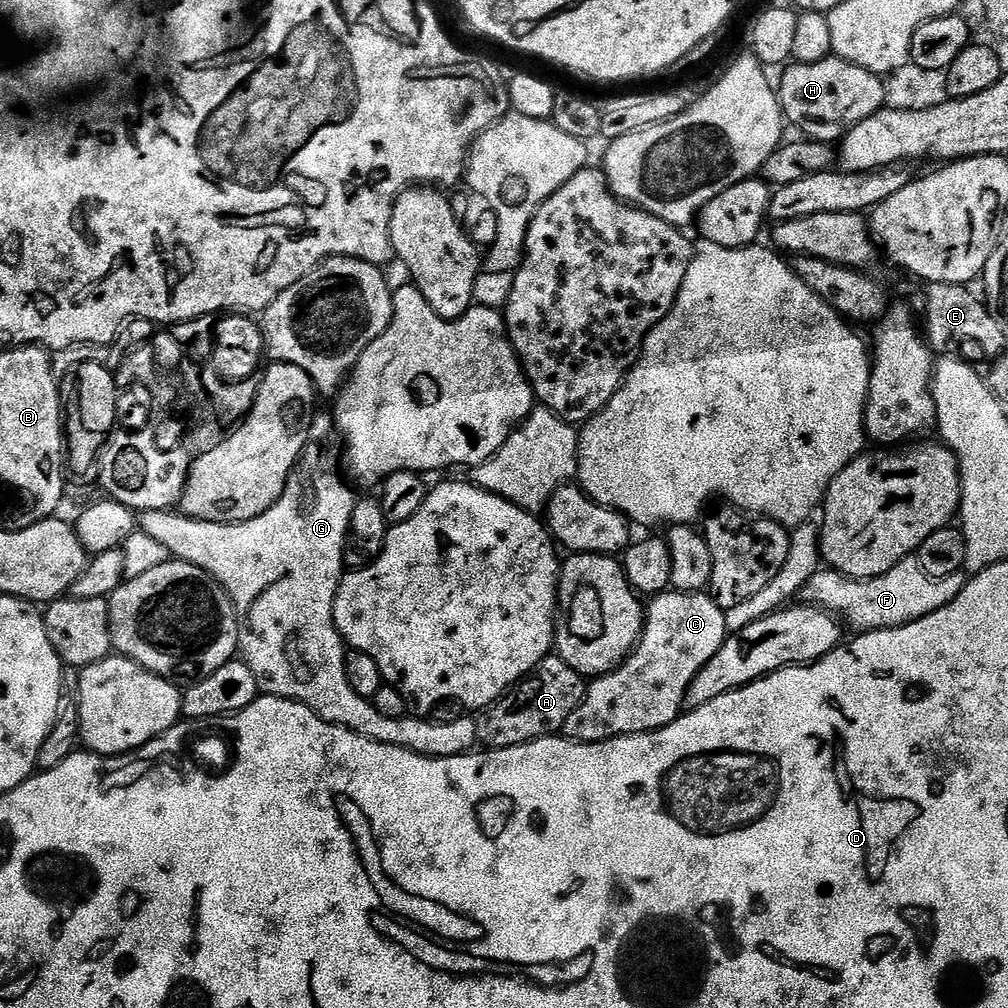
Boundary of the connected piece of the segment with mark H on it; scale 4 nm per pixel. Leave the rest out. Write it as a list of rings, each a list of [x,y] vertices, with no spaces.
[[[835,54],[822,62],[789,63],[778,80],[780,110],[789,125],[797,128],[797,133],[810,140],[839,142],[844,139],[858,122],[870,118],[885,107],[884,83],[862,66],[854,66]]]

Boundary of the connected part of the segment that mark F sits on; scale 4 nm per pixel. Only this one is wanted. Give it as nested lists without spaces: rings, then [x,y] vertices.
[[[909,558],[886,570],[886,574],[869,580],[855,580],[853,576],[844,576],[841,572],[831,570],[818,571],[814,578],[810,578],[810,582],[806,582],[802,600],[805,605],[823,608],[832,613],[847,627],[849,624],[856,628],[852,630],[857,633],[877,632],[887,628],[901,628],[926,614],[934,614],[934,610],[954,602],[965,583],[963,571],[950,574],[946,578],[930,578],[930,574],[922,570],[915,558]]]

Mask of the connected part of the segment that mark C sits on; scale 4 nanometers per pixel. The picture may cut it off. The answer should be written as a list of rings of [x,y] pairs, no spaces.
[[[673,525],[667,529],[664,536],[668,545],[671,560],[671,587],[674,590],[662,592],[653,597],[645,609],[644,631],[633,653],[624,663],[604,676],[597,676],[588,685],[588,692],[584,700],[566,718],[562,732],[567,739],[578,744],[597,744],[603,740],[613,740],[619,736],[637,736],[643,732],[658,732],[670,722],[682,715],[684,695],[690,682],[699,674],[706,664],[721,649],[728,637],[725,626],[725,611],[720,609],[715,600],[704,594],[690,594],[704,587],[712,581],[713,564],[710,562],[708,544],[701,533],[693,531],[689,525]]]

